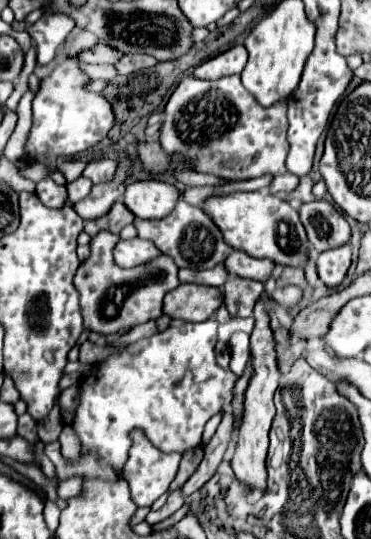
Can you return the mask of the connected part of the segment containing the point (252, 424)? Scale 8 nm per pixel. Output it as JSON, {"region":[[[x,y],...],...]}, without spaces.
{"region":[[[263,300],[255,304],[255,328],[251,332],[251,356],[253,356],[253,378],[249,382],[249,388],[245,392],[245,412],[243,412],[243,422],[239,426],[237,434],[237,446],[235,446],[235,456],[231,460],[231,468],[237,476],[237,480],[247,486],[247,488],[257,488],[265,492],[267,488],[267,468],[265,468],[265,458],[267,458],[267,446],[269,446],[269,430],[271,422],[275,418],[275,406],[273,406],[273,394],[279,386],[279,370],[275,362],[275,340],[273,332],[269,328],[269,318],[267,318],[267,306]]]}

